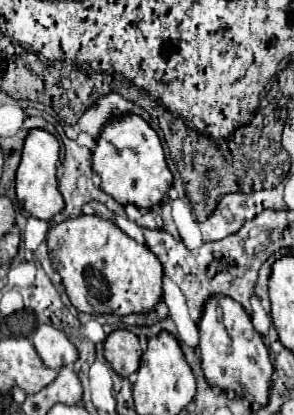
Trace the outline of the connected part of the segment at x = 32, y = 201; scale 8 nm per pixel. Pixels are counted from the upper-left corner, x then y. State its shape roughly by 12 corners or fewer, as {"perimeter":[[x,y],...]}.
{"perimeter":[[31,129],[17,169],[21,215],[65,209],[55,175],[59,141]]}

